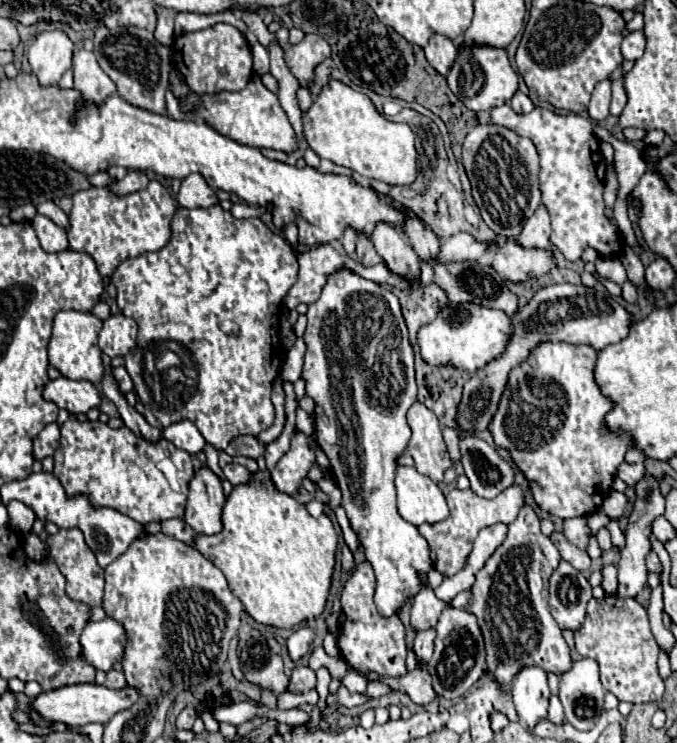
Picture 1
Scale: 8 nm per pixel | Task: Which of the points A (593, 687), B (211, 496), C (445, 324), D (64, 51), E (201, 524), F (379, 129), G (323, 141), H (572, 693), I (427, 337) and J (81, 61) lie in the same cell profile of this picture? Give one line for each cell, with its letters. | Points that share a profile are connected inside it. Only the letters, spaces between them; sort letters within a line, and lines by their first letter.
A H
B E
C I
D
F G
J

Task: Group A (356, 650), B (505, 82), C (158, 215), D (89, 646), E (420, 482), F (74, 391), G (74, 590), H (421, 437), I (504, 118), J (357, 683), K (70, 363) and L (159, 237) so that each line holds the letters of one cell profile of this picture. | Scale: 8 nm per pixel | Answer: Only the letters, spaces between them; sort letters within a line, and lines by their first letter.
A
B
C L
D
E
F
G
H
I
J
K

